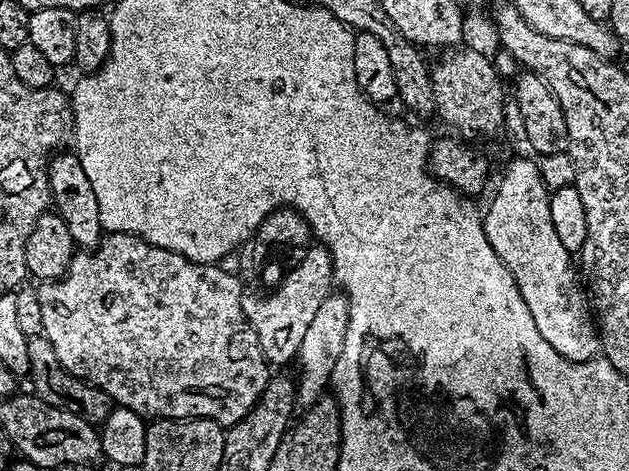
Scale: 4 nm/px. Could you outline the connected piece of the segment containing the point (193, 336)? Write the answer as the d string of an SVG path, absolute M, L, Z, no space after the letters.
M85 252L76 253L74 257L72 257L69 268L63 277L57 278L53 282L44 282L38 287L37 291L41 306L41 324L43 325L42 337L46 338L47 343L53 348L53 352L59 361L59 366L62 367L62 369L67 369L68 371L66 373L70 375L70 377L78 378L90 385L95 386L99 390L104 390L105 393L111 397L112 403L118 404L120 407L122 407L122 409L131 410L134 412L134 414L140 415L144 419L186 420L189 418L212 418L224 428L230 428L234 426L235 423L239 422L249 411L254 408L255 401L257 401L258 398L263 395L263 389L267 386L267 380L269 377L269 364L265 359L263 359L263 353L257 344L255 330L249 325L249 319L247 315L243 313L243 299L245 297L245 290L169 290L169 288L167 288L167 290L89 290L89 288L87 288L87 280L93 280L93 278L85 278L85 276L93 274L91 270L113 270L113 262L115 262L115 268L117 268L117 266L119 266L119 260L117 260L117 258L119 258L119 254L117 254L115 258L103 258L103 256L99 254L97 262L93 262L93 264L97 264L97 266L93 266L93 264L91 264L91 266L87 266L87 264L85 264Z

